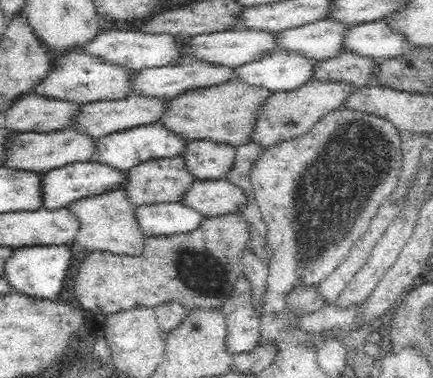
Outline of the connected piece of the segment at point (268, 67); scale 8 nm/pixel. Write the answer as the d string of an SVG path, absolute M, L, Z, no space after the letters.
M274 48L270 55L245 63L235 69L235 77L272 89L272 92L294 91L314 79L314 59L291 49Z

